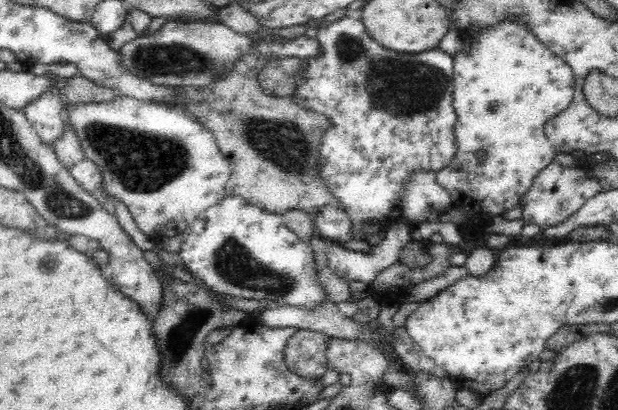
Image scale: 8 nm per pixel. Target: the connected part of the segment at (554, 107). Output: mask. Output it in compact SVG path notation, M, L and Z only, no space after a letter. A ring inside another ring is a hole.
M510 16L488 29L476 30L476 34L463 34L462 43L462 52L453 57L452 99L457 119L454 126L457 153L448 166L435 174L435 179L454 201L469 204L486 216L499 216L514 208L543 168L555 160L558 152L547 138L545 128L548 121L574 102L574 73L568 63L547 49L522 20L511 20ZM478 152L484 154L482 159L477 158Z

